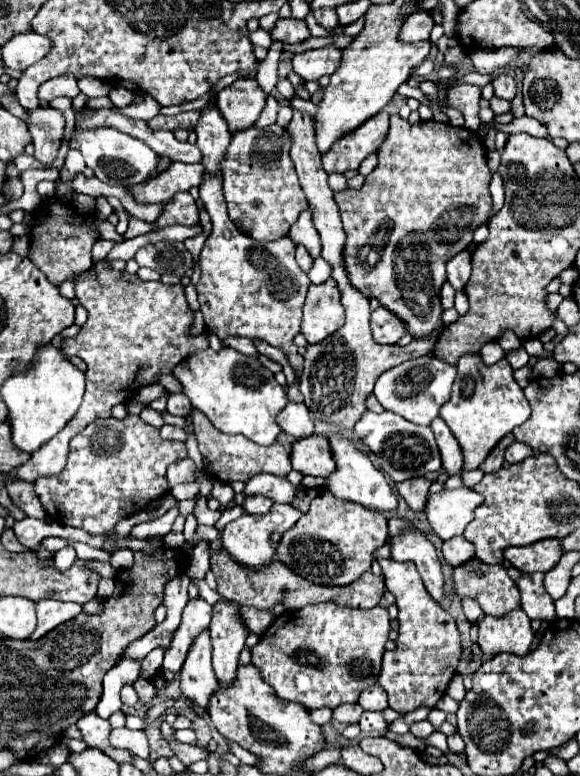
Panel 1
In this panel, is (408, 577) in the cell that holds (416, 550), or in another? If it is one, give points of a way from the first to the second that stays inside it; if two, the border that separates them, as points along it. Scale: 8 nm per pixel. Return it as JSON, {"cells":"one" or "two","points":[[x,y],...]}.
{"cells":"two","points":[[391,558],[399,562],[415,563],[427,592],[430,593],[438,605],[441,605]]}

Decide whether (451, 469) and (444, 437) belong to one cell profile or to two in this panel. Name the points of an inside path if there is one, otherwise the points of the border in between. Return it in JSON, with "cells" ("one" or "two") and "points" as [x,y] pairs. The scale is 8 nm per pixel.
{"cells":"one","points":[[449,453]]}

